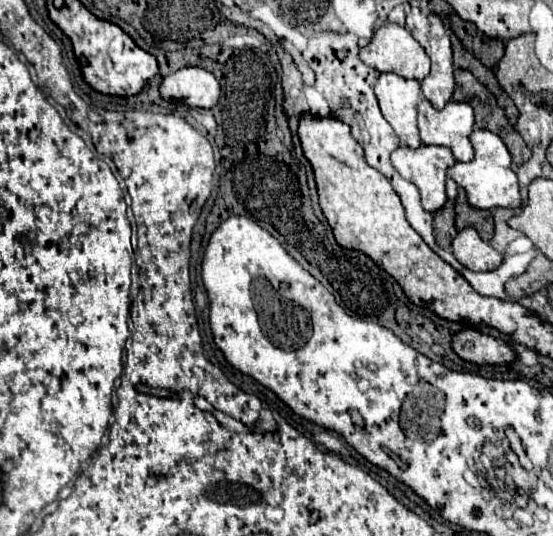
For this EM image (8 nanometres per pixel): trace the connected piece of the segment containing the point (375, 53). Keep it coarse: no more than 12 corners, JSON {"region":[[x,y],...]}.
{"region":[[378,27],[360,59],[422,81],[430,57],[406,27]]}

